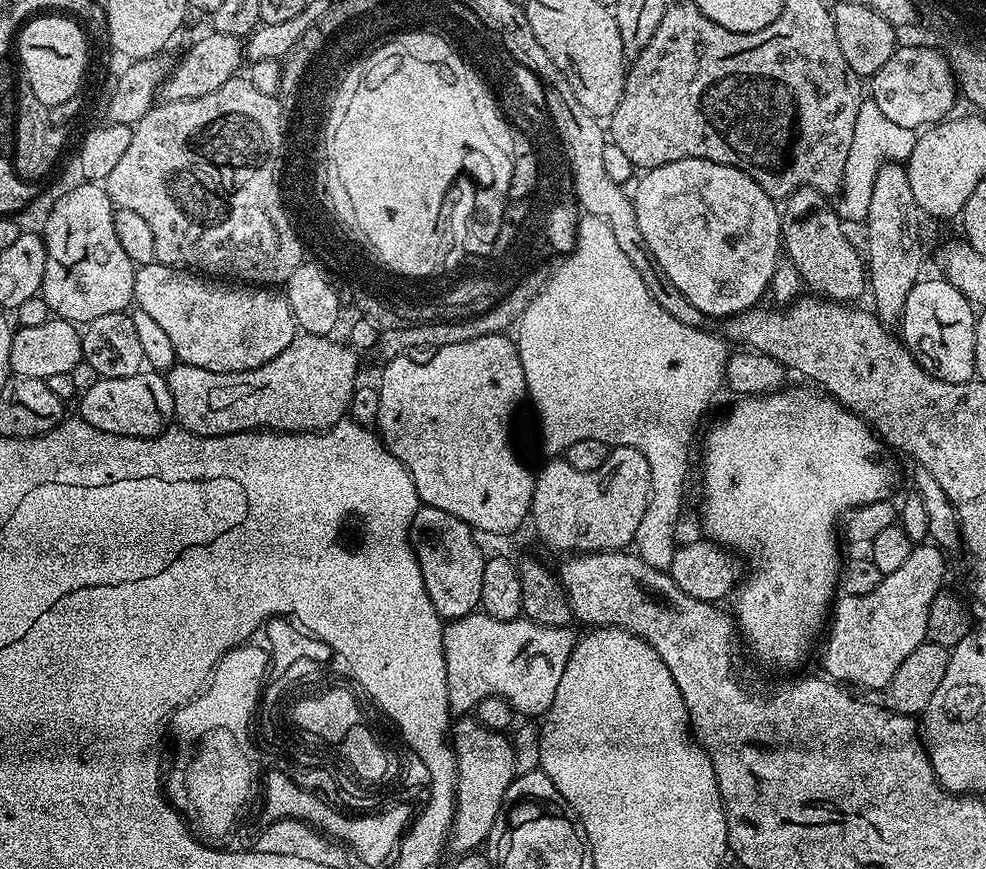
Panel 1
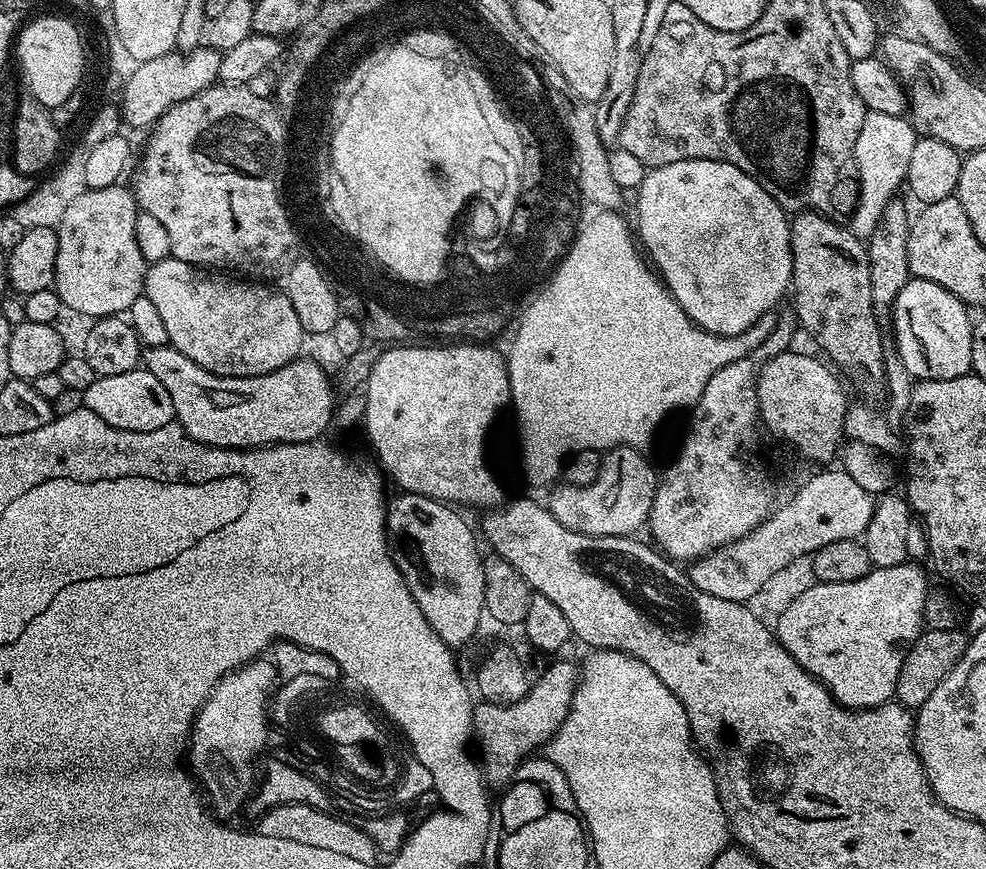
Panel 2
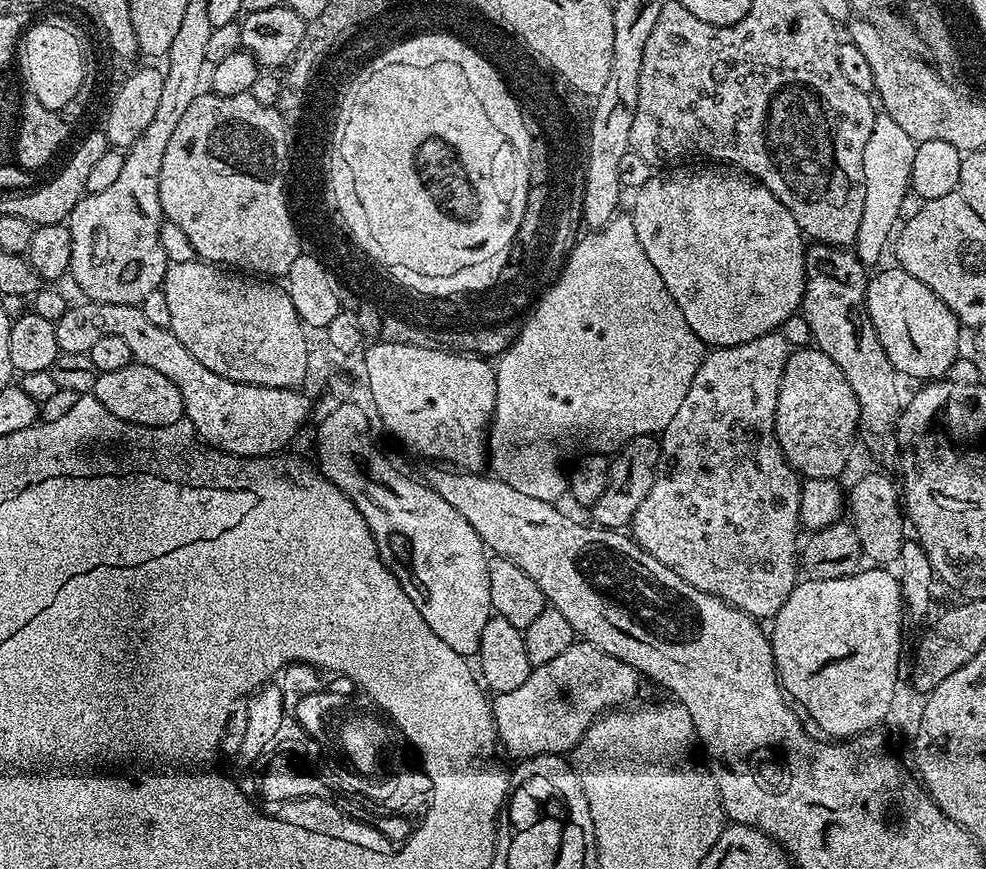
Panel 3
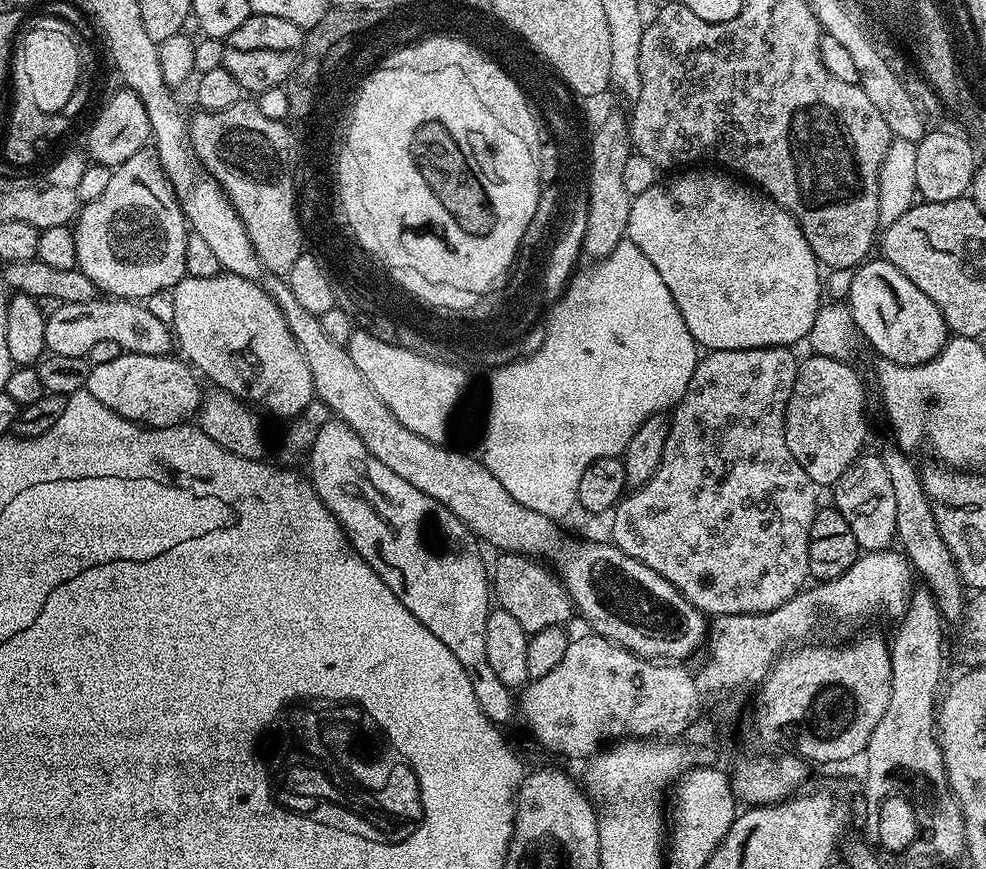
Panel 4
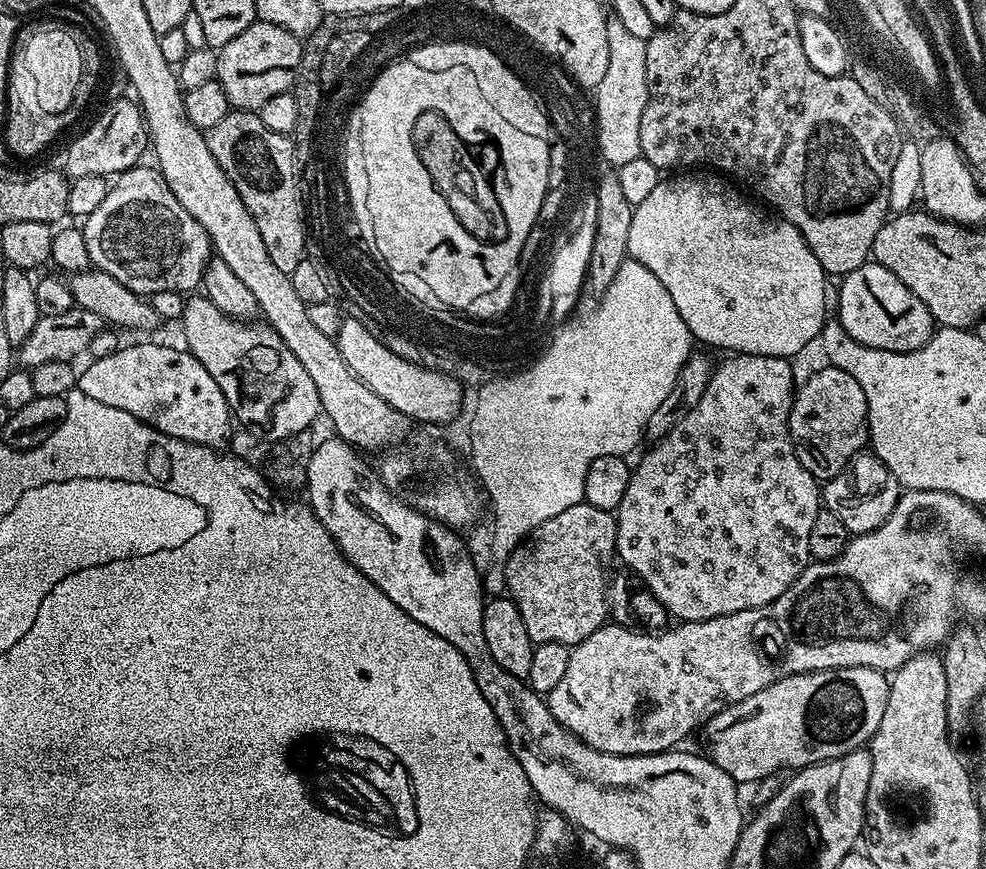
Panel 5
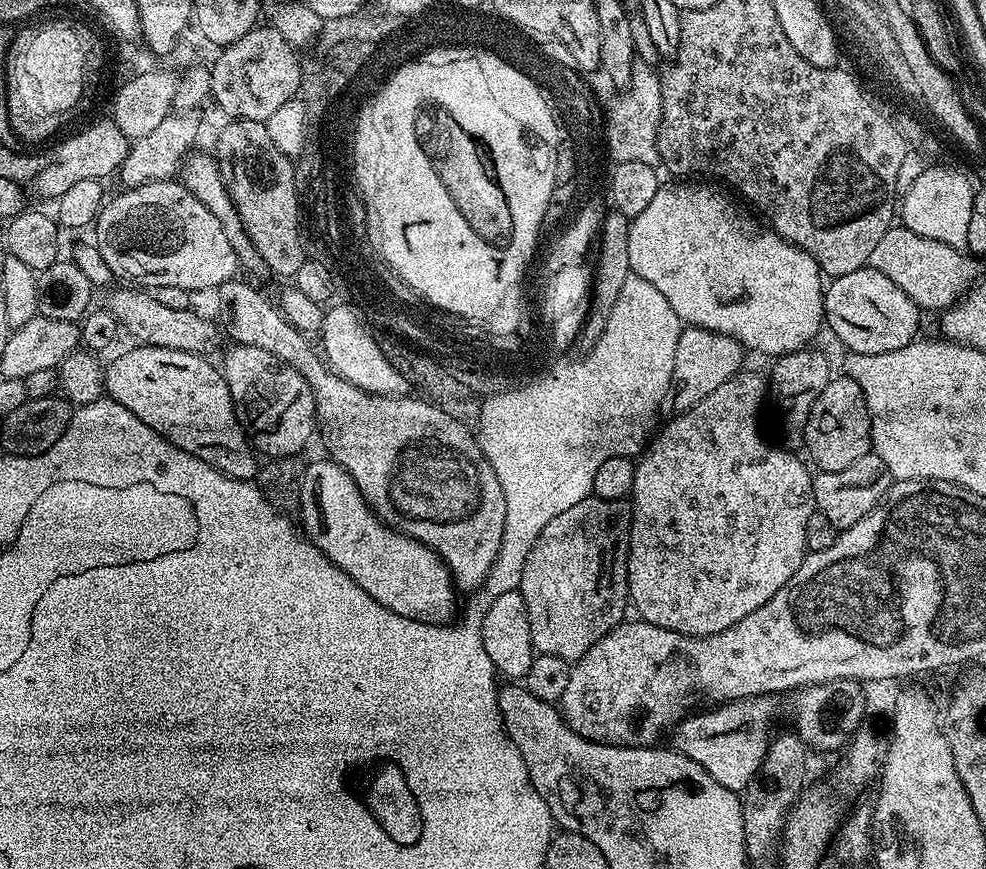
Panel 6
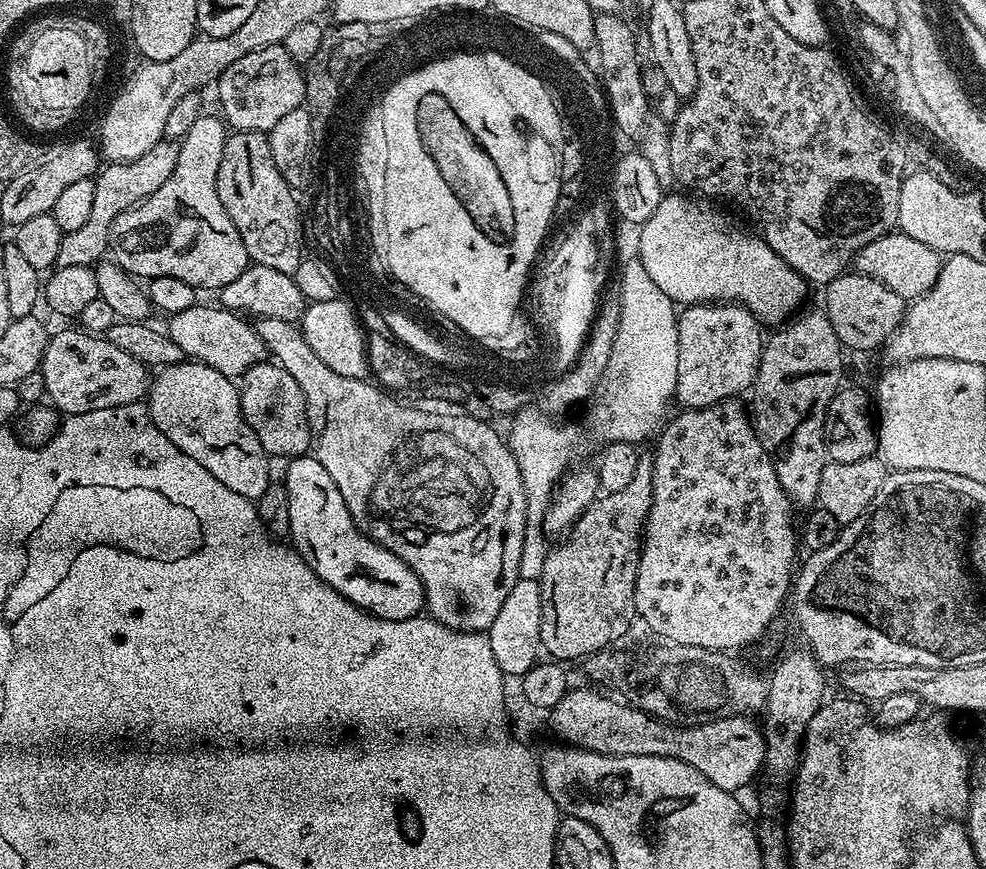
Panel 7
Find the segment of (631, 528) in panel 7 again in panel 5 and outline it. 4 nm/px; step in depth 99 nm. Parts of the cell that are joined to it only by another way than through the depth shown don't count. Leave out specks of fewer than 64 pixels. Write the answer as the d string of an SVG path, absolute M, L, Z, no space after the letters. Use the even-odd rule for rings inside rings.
M583 502L570 506L570 510L562 510L562 514L554 514L554 518L550 518L546 522L542 522L542 526L538 526L535 532L530 533L527 538L521 540L520 544L514 551L510 553L507 560L503 561L502 568L504 568L504 580L508 583L508 589L506 589L507 595L511 600L518 606L518 614L522 614L522 623L526 625L526 634L530 634L533 645L545 644L546 642L562 642L563 644L569 646L575 646L581 644L586 638L590 638L590 634L594 634L594 630L598 630L605 622L609 619L610 609L608 606L608 586L610 583L610 571L608 572L608 567L611 566L612 560L614 564L614 557L616 556L616 517L613 513L607 512L606 510L598 510L598 506L590 506ZM560 536L572 536L572 548L563 540Z

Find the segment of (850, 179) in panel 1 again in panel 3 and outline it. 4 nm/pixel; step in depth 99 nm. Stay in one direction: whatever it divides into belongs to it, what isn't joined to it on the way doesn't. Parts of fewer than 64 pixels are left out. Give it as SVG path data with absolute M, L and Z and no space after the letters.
M882 112L876 116L874 129L870 132L870 139L866 142L866 151L863 155L866 199L854 245L856 256L867 268L875 267L873 265L881 258L887 242L889 245L891 236L901 219L900 212L904 198L906 194L909 195L911 189L916 146L916 141L912 140L906 130L899 126L898 122L894 122L889 115Z

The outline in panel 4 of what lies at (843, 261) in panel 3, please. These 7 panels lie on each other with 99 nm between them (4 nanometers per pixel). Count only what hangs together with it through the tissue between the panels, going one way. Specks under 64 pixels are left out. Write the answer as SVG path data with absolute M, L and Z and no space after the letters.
M889 446L885 452L879 453L879 457L886 466L886 474L890 474L890 482L894 485L894 506L898 506L896 540L899 547L907 556L908 563L913 569L919 575L920 572L924 575L923 583L931 588L933 596L936 597L936 604L940 607L940 614L945 621L959 621L966 607L965 589L962 587L954 558L946 542L942 542L942 534L938 534L938 526L932 513L932 506L928 502L921 473L918 468L916 472L911 462L912 458L903 448Z

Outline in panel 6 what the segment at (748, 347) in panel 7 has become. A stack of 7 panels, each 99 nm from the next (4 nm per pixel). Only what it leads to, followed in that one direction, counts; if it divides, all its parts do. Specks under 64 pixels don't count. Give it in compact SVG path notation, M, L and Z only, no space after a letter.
M685 327L678 338L678 350L674 350L674 374L672 387L666 397L669 413L689 412L695 404L702 402L706 394L714 394L722 382L726 382L741 371L746 349L744 345L726 334L711 332L705 328Z

